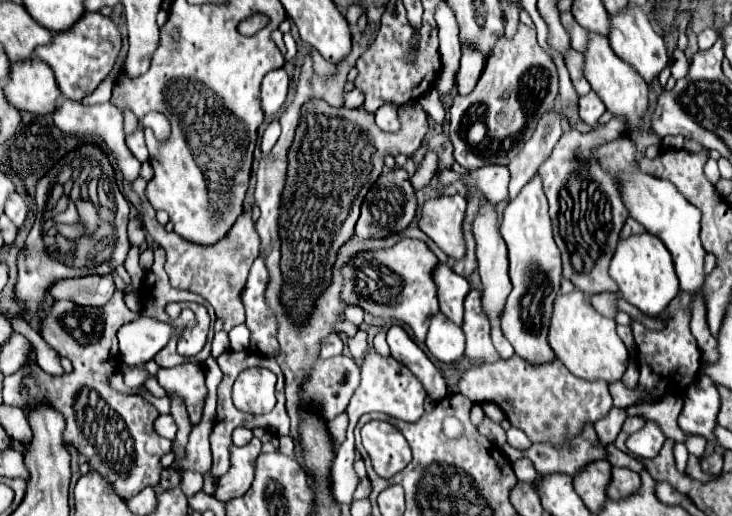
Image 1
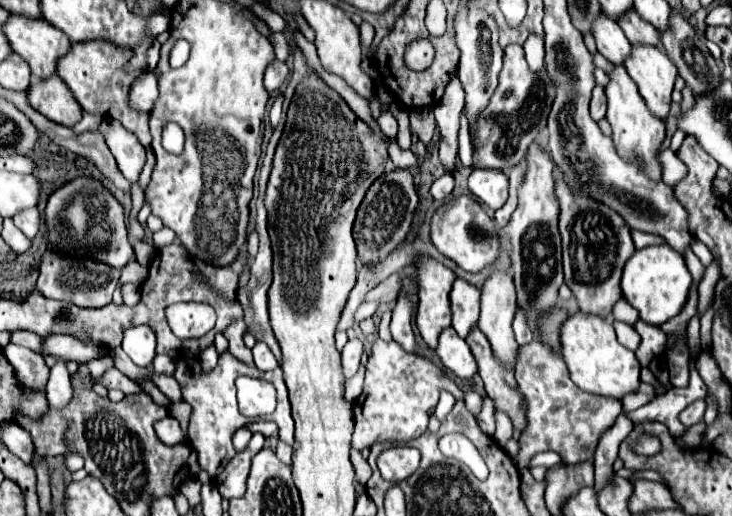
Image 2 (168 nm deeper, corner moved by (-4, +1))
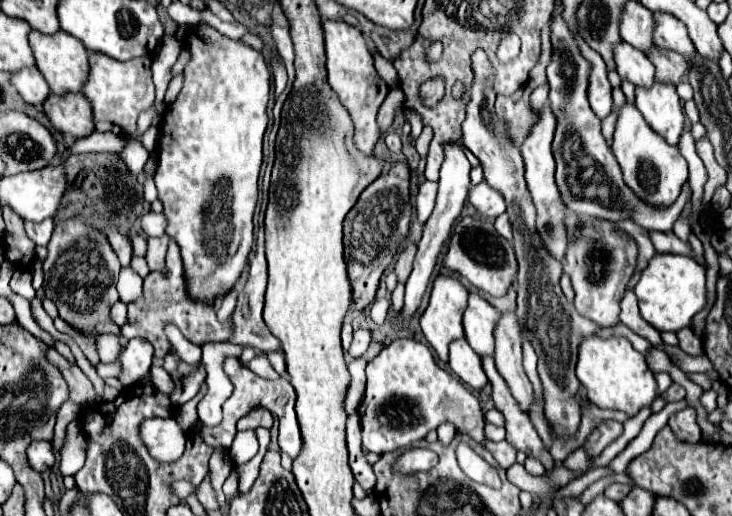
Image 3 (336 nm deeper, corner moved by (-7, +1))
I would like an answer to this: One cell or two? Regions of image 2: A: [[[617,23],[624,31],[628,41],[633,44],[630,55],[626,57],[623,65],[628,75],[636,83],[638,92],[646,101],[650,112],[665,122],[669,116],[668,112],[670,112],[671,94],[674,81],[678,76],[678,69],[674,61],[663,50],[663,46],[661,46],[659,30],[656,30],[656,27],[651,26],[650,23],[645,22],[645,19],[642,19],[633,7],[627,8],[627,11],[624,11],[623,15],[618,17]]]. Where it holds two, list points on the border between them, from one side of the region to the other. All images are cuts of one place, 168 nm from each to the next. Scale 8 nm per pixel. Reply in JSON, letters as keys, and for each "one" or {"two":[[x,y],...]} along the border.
{"A":{"two":[[633,46],[637,44],[660,46]]}}

